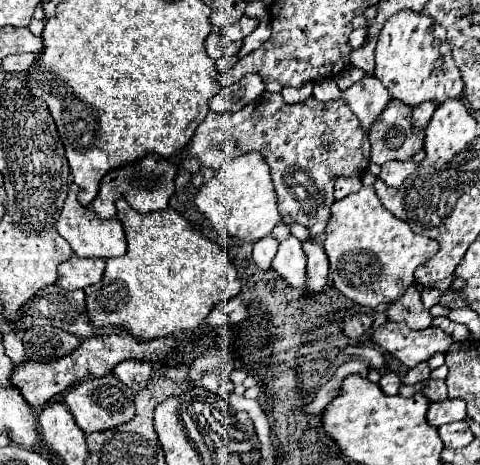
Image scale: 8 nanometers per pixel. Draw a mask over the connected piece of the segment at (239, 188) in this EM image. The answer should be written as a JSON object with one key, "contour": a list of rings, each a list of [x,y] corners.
{"contour":[[[247,152],[243,156],[227,160],[227,164],[199,188],[195,204],[199,212],[209,218],[215,230],[221,230],[247,242],[261,240],[281,222],[269,166],[259,152]]]}

